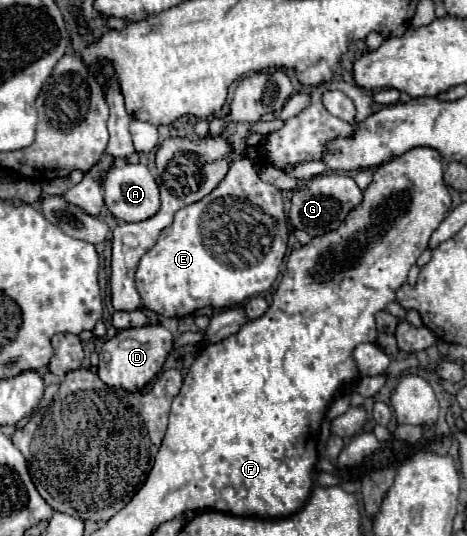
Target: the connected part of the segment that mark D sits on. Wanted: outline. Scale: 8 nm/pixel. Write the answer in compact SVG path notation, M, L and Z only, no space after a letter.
M148 324L142 328L120 330L114 338L106 340L98 352L98 376L104 384L112 388L122 388L126 392L140 392L164 366L172 352L172 334L160 324Z

